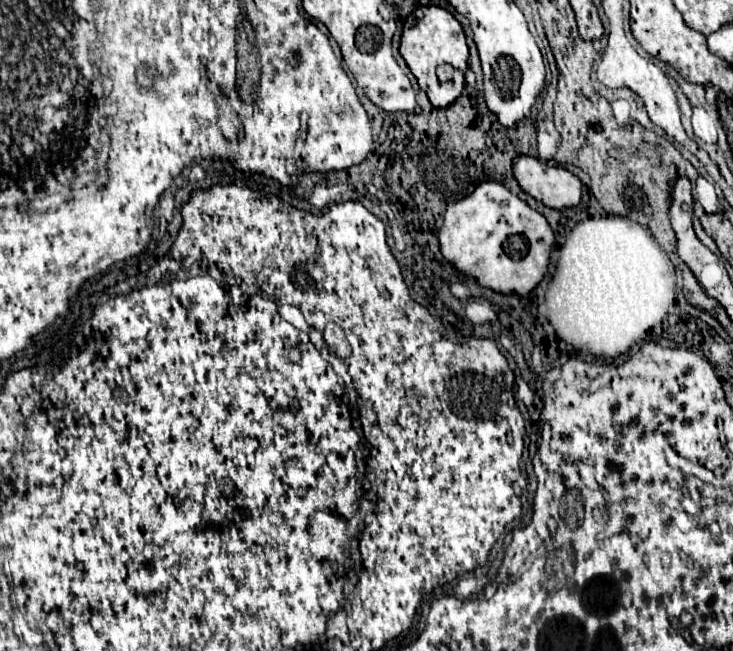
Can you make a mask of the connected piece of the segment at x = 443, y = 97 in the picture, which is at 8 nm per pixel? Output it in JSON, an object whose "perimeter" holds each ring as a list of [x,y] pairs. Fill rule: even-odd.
{"perimeter":[[[420,6],[404,22],[400,54],[406,60],[408,68],[416,76],[420,90],[424,90],[434,108],[448,108],[464,88],[464,74],[468,70],[468,46],[460,22],[440,6]],[[440,64],[450,64],[454,68],[448,82],[440,82],[436,68]]]}

